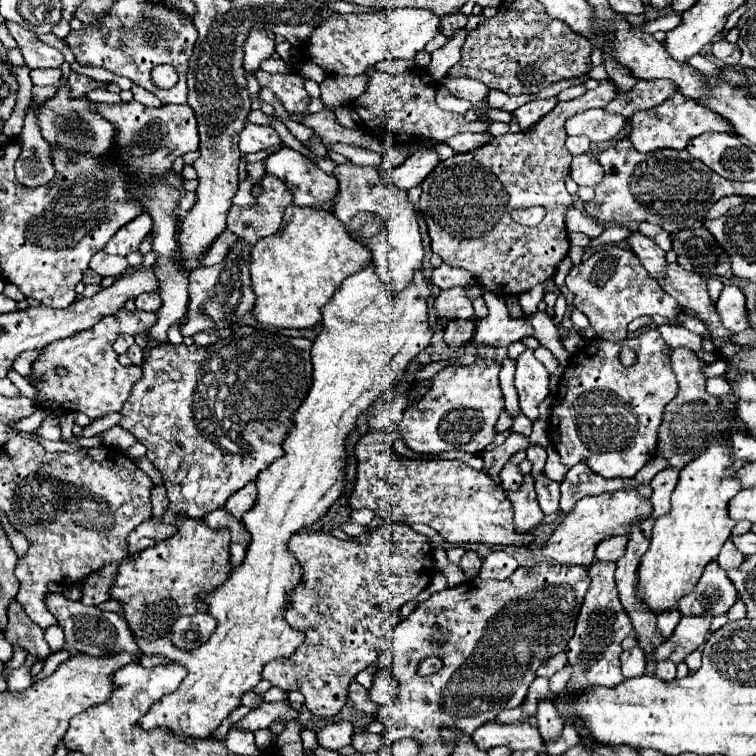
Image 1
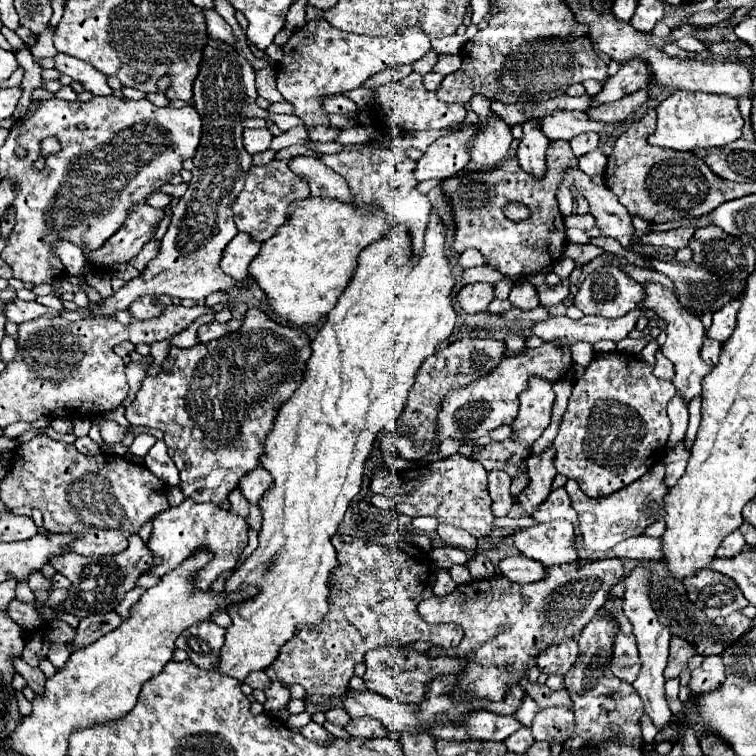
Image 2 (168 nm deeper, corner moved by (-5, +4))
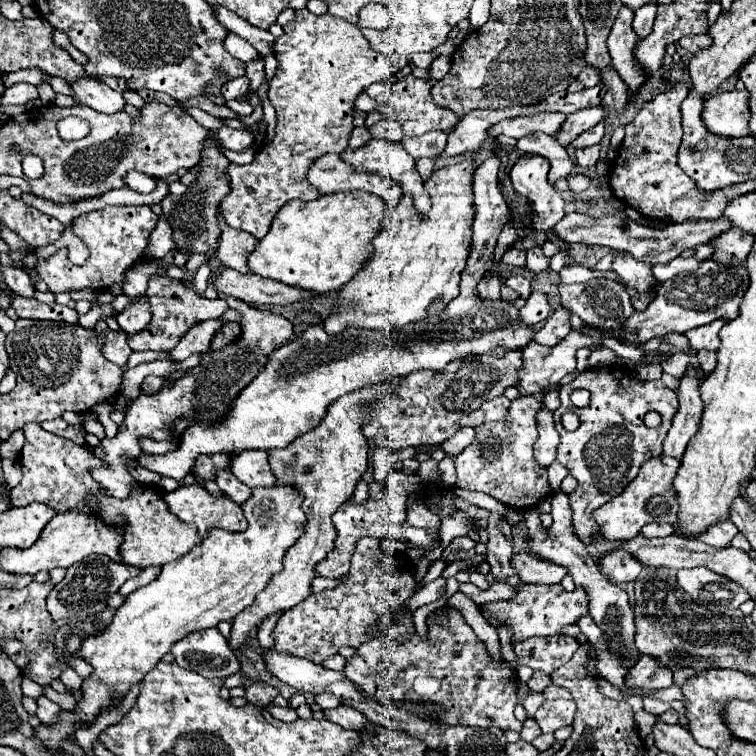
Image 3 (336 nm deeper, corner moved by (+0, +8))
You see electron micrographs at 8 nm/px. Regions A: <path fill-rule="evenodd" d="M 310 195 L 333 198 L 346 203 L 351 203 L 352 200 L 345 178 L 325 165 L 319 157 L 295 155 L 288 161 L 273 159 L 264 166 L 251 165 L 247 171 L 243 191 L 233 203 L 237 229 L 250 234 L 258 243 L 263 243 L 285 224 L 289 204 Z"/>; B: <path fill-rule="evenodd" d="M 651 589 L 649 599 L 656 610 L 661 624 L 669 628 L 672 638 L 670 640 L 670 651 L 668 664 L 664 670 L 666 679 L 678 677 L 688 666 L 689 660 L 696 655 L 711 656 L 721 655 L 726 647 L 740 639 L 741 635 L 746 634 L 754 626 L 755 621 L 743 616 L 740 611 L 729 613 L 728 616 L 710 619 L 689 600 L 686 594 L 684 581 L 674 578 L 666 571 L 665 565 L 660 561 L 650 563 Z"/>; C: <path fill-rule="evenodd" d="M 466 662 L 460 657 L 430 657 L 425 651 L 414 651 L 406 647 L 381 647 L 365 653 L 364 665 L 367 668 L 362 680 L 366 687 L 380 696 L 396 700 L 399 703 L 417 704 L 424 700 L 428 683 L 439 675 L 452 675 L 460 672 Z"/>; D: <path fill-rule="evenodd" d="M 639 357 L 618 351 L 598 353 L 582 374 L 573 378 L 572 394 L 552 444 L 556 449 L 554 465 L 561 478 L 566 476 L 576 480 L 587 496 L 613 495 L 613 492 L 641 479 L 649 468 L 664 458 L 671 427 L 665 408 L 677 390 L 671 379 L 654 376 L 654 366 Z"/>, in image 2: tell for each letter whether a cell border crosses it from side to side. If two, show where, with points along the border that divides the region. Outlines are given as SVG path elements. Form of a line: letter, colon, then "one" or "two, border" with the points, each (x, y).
A: two, border (288, 161), (288, 167), (305, 182), (310, 194)
B: two, border (672, 636), (677, 635), (685, 638), (694, 647), (696, 652)
C: one
D: one

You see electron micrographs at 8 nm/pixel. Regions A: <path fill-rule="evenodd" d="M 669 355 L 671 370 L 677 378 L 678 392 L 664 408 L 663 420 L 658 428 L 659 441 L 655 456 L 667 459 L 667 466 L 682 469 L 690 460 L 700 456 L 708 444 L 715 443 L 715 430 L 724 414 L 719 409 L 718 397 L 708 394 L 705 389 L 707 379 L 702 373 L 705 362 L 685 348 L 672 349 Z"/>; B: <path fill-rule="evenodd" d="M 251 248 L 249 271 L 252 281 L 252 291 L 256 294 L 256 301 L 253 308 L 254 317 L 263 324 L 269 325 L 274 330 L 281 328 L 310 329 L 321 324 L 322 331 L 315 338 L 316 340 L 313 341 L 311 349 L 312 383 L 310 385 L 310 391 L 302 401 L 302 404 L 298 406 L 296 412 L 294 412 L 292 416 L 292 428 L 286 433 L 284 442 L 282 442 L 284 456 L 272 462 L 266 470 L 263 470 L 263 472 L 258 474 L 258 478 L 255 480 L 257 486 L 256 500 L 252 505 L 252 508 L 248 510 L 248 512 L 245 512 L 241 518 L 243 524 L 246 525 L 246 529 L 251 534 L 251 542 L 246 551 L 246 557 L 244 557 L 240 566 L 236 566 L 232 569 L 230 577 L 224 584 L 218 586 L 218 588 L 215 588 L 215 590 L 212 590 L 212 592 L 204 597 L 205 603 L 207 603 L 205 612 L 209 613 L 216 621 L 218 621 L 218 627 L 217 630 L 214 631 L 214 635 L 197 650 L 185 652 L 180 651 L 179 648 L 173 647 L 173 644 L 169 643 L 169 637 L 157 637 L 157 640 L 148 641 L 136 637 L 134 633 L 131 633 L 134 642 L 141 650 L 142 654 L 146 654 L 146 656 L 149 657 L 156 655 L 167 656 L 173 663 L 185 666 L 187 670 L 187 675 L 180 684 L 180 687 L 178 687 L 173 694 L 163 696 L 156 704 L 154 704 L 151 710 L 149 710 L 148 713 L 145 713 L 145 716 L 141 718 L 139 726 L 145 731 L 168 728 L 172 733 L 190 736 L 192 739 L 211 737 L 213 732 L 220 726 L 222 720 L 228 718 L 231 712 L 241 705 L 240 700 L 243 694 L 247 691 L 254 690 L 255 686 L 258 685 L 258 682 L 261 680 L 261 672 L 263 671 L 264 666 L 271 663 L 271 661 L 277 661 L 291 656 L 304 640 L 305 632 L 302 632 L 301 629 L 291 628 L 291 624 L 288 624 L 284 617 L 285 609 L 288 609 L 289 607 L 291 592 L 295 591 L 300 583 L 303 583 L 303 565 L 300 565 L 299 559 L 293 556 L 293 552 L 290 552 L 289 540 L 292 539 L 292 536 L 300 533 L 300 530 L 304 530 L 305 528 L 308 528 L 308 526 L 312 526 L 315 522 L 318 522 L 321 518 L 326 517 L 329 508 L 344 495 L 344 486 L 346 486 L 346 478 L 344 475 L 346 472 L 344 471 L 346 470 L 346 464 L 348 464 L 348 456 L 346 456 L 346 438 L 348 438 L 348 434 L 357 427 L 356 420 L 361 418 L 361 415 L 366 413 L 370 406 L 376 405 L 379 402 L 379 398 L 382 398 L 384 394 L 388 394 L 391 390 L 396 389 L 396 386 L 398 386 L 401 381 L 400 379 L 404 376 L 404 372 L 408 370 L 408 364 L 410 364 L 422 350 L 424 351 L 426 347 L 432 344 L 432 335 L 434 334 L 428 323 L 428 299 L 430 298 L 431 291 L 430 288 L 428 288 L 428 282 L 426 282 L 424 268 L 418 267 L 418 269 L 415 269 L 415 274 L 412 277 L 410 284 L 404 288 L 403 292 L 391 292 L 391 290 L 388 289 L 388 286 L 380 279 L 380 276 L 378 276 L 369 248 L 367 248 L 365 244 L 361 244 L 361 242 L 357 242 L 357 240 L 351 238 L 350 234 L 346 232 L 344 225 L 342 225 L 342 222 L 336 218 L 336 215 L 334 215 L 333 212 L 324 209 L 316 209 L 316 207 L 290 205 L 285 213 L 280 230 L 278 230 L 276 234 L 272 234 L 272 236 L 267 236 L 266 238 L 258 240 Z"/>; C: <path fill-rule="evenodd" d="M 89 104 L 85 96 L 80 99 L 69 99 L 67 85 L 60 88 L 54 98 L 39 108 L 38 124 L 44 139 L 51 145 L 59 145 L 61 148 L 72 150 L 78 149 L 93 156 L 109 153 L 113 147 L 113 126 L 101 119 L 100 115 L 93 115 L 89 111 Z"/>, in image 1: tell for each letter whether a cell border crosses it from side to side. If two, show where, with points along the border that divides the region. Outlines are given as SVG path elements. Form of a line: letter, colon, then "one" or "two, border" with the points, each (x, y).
A: one
B: two, border (372, 263), (370, 262), (363, 268), (355, 271), (339, 285), (320, 310), (321, 323)
C: one

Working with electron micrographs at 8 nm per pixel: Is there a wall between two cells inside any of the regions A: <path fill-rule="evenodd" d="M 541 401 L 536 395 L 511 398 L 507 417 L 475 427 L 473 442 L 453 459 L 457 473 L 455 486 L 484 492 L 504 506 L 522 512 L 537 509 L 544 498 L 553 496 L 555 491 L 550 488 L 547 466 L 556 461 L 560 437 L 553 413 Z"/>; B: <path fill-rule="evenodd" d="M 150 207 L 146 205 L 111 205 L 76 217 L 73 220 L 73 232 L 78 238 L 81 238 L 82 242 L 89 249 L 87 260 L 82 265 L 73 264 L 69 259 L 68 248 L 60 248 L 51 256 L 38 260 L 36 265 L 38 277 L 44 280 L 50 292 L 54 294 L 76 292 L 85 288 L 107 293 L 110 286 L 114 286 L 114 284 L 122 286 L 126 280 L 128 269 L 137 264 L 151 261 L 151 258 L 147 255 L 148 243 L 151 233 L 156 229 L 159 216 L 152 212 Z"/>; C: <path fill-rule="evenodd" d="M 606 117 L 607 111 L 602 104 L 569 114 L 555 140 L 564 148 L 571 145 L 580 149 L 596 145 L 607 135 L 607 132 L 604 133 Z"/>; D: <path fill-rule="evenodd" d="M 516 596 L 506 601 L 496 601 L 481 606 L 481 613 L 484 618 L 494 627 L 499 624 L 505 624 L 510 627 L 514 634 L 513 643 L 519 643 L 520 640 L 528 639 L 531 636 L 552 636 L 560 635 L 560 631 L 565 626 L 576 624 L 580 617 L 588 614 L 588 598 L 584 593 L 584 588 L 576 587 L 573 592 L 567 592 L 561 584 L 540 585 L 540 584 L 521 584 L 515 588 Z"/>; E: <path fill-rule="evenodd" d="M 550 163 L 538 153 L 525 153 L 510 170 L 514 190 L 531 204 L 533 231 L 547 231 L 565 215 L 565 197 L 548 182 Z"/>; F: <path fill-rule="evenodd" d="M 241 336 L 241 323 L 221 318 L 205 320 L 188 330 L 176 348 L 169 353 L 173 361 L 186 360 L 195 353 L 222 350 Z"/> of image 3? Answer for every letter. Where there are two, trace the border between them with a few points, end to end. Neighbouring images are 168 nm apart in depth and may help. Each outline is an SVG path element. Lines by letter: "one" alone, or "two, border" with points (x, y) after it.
A: two, border (542, 407), (535, 415), (537, 438), (533, 442), (532, 452), (533, 457), (546, 467)
B: one
C: two, border (605, 121), (600, 120), (586, 129), (571, 144)
D: one
E: one
F: two, border (229, 322), (212, 337), (209, 345), (211, 348)

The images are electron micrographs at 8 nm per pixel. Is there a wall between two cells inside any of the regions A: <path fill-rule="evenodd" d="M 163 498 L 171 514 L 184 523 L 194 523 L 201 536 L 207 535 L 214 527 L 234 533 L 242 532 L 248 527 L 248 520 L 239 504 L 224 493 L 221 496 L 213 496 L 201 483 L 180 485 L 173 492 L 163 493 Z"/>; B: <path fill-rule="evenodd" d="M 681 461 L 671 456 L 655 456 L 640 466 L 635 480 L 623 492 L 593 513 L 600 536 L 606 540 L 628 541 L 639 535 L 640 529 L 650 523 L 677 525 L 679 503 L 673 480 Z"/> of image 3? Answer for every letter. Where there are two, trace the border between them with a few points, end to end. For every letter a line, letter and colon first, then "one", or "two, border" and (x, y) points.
A: one
B: one

